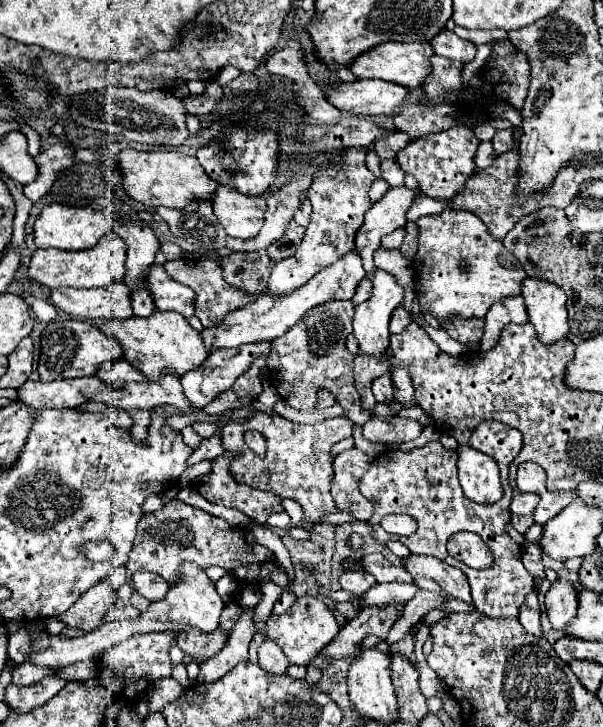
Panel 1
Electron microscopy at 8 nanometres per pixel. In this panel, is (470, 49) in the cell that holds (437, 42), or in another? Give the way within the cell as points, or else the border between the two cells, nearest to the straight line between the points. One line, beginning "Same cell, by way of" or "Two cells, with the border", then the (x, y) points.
Same cell, by way of (443, 50), (469, 52)

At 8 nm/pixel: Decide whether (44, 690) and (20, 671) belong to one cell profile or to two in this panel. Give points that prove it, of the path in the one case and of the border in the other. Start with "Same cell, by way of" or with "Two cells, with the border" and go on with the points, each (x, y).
Two cells, with the border (12, 684), (15, 684), (17, 687), (29, 686), (38, 683), (43, 677), (55, 673)

